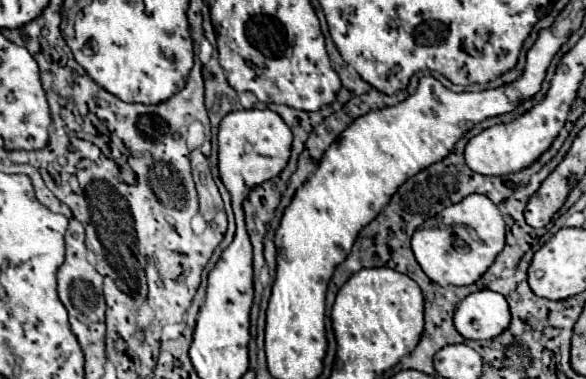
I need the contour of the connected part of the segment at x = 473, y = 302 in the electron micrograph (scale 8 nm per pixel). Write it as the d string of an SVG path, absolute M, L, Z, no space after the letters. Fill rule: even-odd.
M479 290L463 298L455 308L455 328L463 338L487 340L509 326L511 314L505 298L493 290Z

